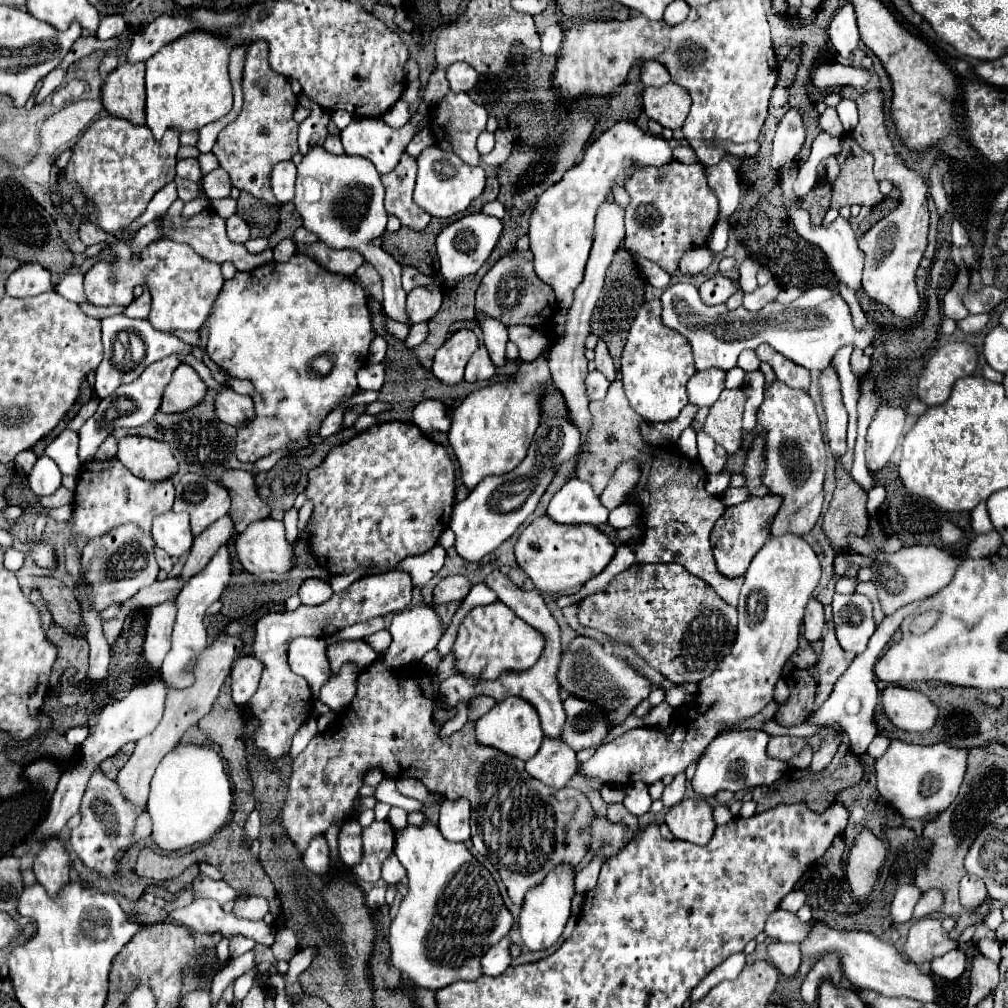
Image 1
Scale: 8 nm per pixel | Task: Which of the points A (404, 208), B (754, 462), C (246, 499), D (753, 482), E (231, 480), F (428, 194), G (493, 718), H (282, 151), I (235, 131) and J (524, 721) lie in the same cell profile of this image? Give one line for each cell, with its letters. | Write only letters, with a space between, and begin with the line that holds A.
A
B D
C E
F
G J
H I

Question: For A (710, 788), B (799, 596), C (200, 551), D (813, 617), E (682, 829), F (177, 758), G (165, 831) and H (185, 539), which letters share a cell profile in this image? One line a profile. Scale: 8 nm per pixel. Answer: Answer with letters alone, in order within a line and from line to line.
A
B
C
D
E
F G
H

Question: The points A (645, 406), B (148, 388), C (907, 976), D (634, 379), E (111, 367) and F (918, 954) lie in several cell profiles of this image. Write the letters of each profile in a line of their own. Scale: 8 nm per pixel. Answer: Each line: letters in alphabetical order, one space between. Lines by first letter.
A D
B
C
E
F

